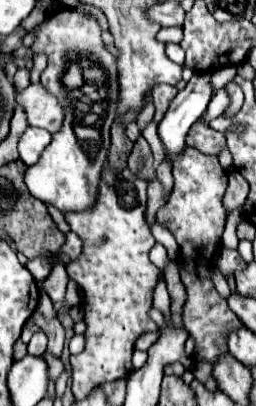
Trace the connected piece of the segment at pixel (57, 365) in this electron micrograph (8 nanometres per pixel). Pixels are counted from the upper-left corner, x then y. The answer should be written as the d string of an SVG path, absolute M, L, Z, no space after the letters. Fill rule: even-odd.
M45 352L43 354L43 357L47 360L48 366L49 366L49 381L57 381L58 377L64 370L63 363L55 358L50 353Z

